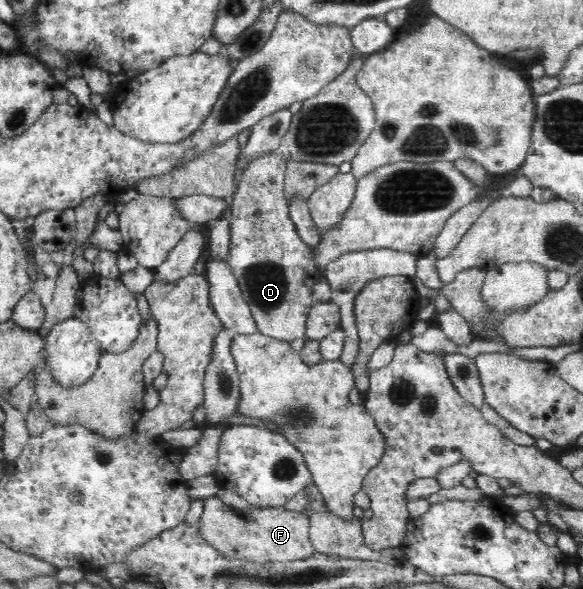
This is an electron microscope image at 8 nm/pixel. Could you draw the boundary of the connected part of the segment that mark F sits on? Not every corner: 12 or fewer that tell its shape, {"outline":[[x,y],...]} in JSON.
{"outline":[[204,499],[200,534],[228,559],[306,560],[308,514]]}

